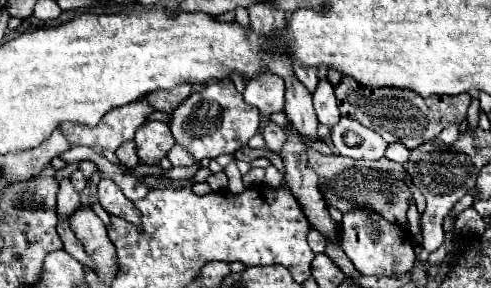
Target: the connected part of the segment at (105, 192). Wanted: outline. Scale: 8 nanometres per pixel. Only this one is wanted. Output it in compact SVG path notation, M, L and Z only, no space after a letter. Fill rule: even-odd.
M111 179L99 181L99 203L109 215L127 219L129 223L135 223L135 227L139 227L141 223L139 209L119 191L119 187Z

